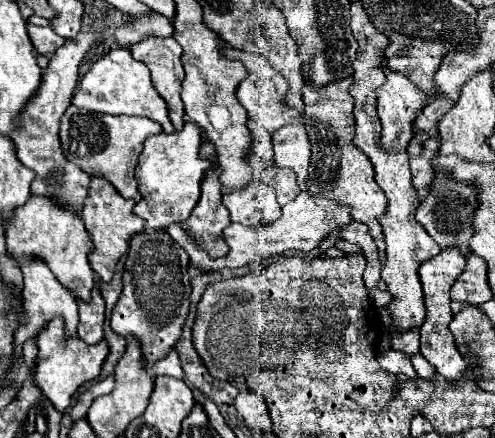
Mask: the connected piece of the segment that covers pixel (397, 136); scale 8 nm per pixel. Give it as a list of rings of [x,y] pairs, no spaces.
[[[386,58],[382,62],[382,68],[386,72],[386,82],[376,90],[378,92],[378,116],[380,116],[380,122],[382,122],[382,140],[380,140],[380,144],[388,152],[390,150],[392,152],[406,152],[406,148],[412,140],[412,124],[422,114],[422,110],[428,102],[428,96],[424,92],[420,92],[420,88],[416,88],[402,74],[388,70]]]

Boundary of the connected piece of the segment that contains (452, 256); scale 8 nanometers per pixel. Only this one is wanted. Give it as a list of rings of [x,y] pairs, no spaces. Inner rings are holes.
[[[448,248],[448,250],[442,250],[434,260],[428,260],[428,264],[422,264],[420,270],[418,270],[420,282],[422,282],[422,290],[424,290],[424,298],[426,298],[426,318],[424,318],[424,324],[420,326],[420,354],[448,382],[460,380],[464,376],[466,368],[468,368],[466,360],[456,350],[452,332],[448,330],[448,324],[452,320],[450,290],[452,290],[452,284],[454,284],[456,276],[464,270],[464,266],[466,266],[466,258],[460,254],[460,250],[458,248]]]

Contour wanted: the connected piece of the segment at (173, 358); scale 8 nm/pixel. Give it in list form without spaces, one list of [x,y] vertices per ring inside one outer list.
[[[172,350],[164,360],[158,360],[156,364],[152,364],[152,370],[158,376],[164,374],[164,376],[174,376],[174,378],[184,378],[184,370],[180,366],[180,360],[178,360],[176,350]]]

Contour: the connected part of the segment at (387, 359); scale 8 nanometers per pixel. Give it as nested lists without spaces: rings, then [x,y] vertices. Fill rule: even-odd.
[[[388,350],[384,354],[378,354],[378,364],[388,370],[390,374],[404,374],[410,380],[416,380],[418,374],[410,362],[410,356],[404,352],[396,352],[396,350]]]

